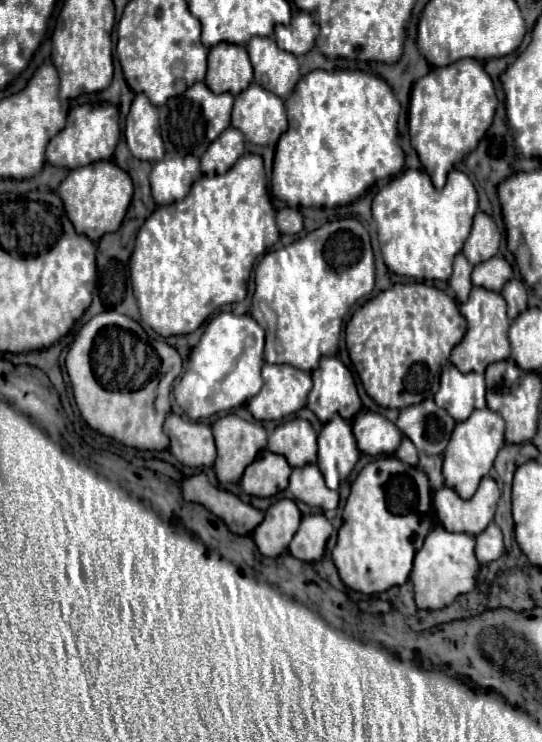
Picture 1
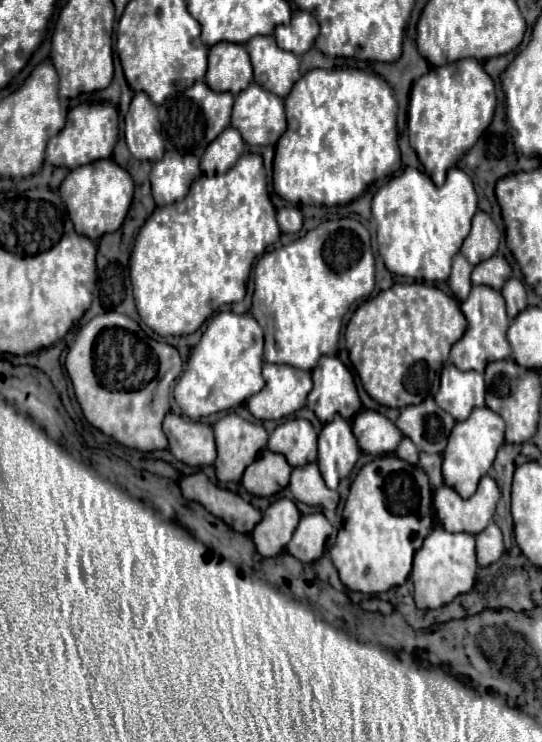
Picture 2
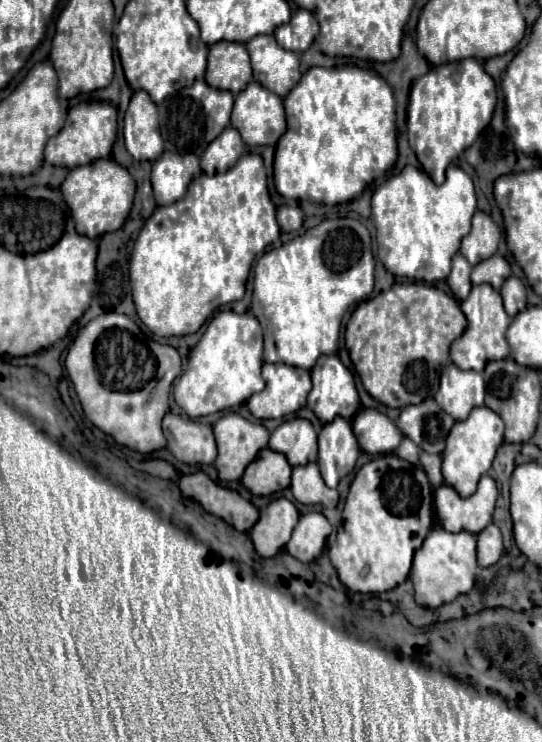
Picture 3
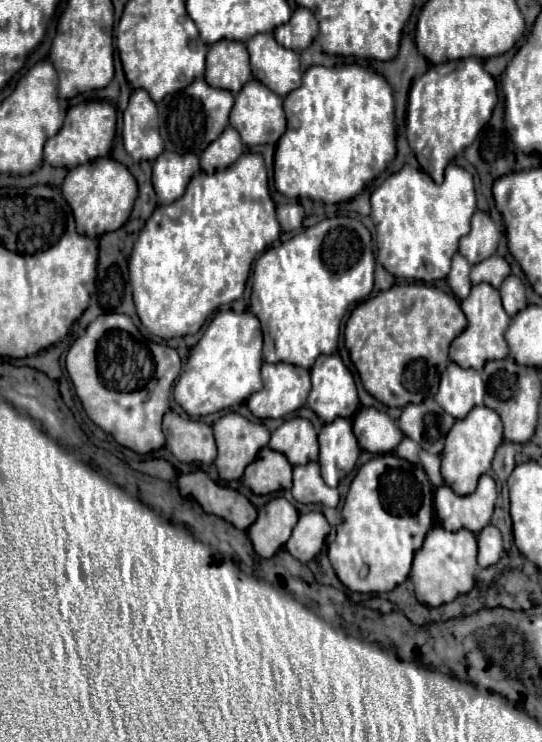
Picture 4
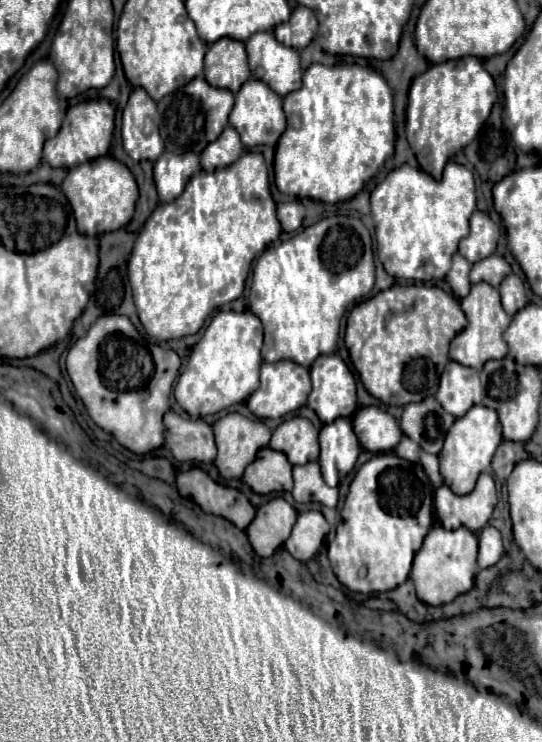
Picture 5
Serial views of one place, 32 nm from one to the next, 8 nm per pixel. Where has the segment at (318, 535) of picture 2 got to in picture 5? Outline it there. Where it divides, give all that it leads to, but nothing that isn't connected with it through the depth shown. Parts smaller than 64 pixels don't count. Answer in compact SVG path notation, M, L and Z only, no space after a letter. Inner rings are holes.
M308 510L300 512L298 520L292 528L290 538L284 542L284 548L300 562L308 562L322 546L324 536L328 534L330 526L324 520L322 512Z

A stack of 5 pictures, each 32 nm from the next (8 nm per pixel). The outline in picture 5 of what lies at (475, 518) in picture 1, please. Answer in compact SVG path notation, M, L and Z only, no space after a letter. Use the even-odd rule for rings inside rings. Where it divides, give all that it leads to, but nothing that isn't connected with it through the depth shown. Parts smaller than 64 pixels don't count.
M482 472L476 488L468 496L456 496L448 486L440 486L436 490L434 508L446 530L454 530L464 526L472 532L480 532L496 506L498 494L490 472Z

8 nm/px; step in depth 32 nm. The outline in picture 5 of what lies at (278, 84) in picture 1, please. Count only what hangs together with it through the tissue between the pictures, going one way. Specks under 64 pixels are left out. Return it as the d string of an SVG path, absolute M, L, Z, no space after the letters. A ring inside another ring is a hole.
M256 32L246 40L252 78L264 80L276 94L286 96L300 88L300 56L294 48L280 44L270 32Z

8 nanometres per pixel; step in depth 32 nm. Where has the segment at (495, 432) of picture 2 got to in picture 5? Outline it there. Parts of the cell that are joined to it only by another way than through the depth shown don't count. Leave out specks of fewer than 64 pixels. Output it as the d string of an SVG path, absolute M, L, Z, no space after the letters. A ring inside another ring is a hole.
M472 406L462 418L456 420L456 424L452 424L452 428L448 430L448 436L444 440L444 448L440 452L440 474L444 478L444 484L452 488L452 492L456 494L468 494L474 490L476 486L476 478L482 470L486 470L490 466L490 460L496 452L496 448L502 442L502 428L498 422L496 412L492 412L492 408L486 406Z

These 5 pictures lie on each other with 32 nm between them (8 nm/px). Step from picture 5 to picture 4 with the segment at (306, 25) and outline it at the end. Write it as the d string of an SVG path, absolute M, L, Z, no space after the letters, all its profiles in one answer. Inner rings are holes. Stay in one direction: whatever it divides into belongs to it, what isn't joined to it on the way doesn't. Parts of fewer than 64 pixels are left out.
M296 8L288 24L292 26L292 34L294 34L294 50L300 52L308 48L318 32L318 20L314 18L314 14L308 8Z

